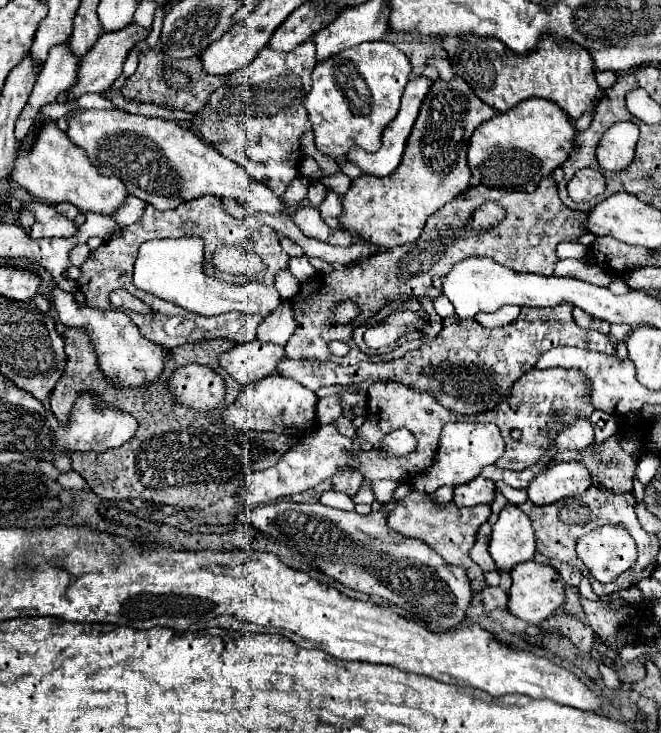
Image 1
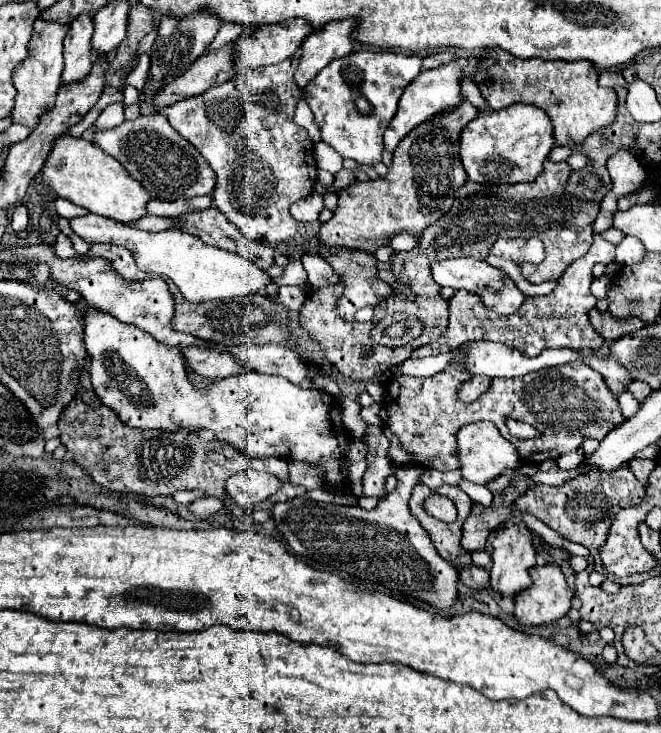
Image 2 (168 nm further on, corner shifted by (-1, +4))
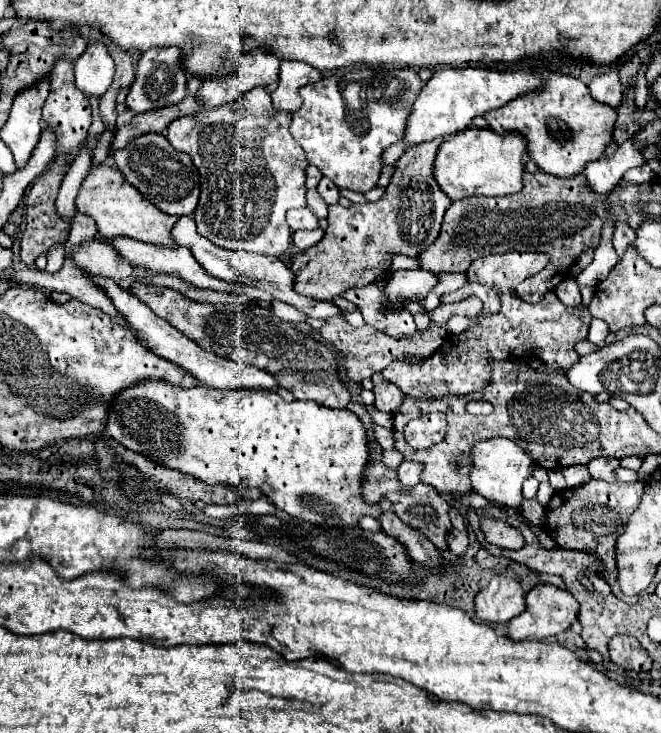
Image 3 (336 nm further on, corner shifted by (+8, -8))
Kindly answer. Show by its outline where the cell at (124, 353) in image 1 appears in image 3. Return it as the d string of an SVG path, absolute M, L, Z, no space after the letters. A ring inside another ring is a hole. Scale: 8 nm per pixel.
M148 378L112 396L104 432L128 450L150 456L162 466L170 466L208 484L226 482L232 486L260 486L276 508L304 522L354 526L360 516L378 518L380 512L378 504L366 504L360 494L368 446L364 426L350 410L332 410L310 400L284 402L276 392L266 390L218 390L208 386L180 388L166 380Z

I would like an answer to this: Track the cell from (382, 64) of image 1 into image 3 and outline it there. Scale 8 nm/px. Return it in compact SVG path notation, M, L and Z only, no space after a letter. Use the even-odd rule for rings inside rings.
M414 68L334 70L322 80L302 88L304 104L298 112L294 112L290 134L304 148L308 162L320 168L320 172L328 176L336 186L354 192L368 192L378 184L380 178L380 154L390 144L402 140L402 128L406 128L406 112L410 112L410 104L414 102L418 88L422 88L422 82Z

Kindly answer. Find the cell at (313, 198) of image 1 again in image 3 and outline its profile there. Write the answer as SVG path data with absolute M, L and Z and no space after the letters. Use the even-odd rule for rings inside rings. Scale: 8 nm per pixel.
M310 208L290 210L286 214L286 222L292 230L314 230L314 228L318 228L318 218L310 212Z

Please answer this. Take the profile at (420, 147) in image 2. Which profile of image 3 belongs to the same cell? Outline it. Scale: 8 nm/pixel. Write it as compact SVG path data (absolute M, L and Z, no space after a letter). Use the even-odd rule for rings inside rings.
M444 138L430 140L408 148L394 164L392 180L378 202L352 204L344 208L340 204L328 206L328 228L324 238L294 256L294 290L318 300L332 300L346 288L374 282L384 270L390 268L394 254L406 254L416 258L428 248L442 226L442 216L450 206L450 198L442 192L434 178L434 158Z

